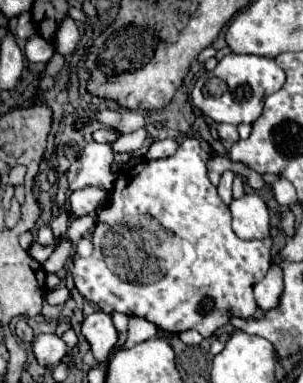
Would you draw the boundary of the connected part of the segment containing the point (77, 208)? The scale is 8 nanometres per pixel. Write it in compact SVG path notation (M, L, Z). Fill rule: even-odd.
M81 189L81 191L73 191L73 195L69 197L69 211L73 219L85 217L89 213L95 213L97 203L103 199L107 191L105 189Z

